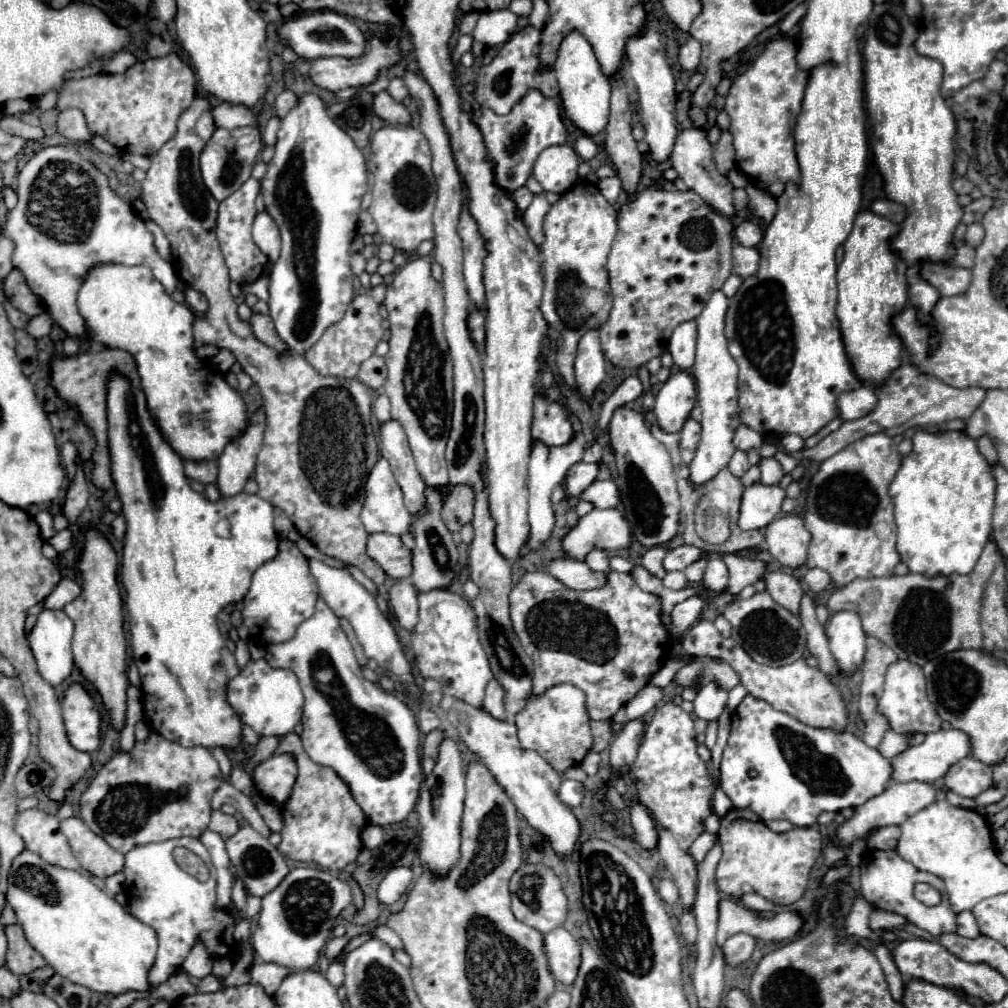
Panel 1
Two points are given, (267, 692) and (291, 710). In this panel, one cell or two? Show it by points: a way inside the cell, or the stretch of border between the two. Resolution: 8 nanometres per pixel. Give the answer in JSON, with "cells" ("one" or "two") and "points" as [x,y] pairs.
{"cells":"one","points":[[277,705]]}

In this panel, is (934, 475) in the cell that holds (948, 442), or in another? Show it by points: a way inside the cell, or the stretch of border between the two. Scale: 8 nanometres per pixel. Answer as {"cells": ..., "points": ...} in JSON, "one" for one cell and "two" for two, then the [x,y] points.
{"cells":"one","points":[[944,464]]}

